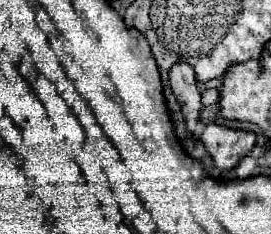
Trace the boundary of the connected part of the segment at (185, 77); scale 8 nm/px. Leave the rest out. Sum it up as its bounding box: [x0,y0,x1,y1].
[169,64,201,132]

